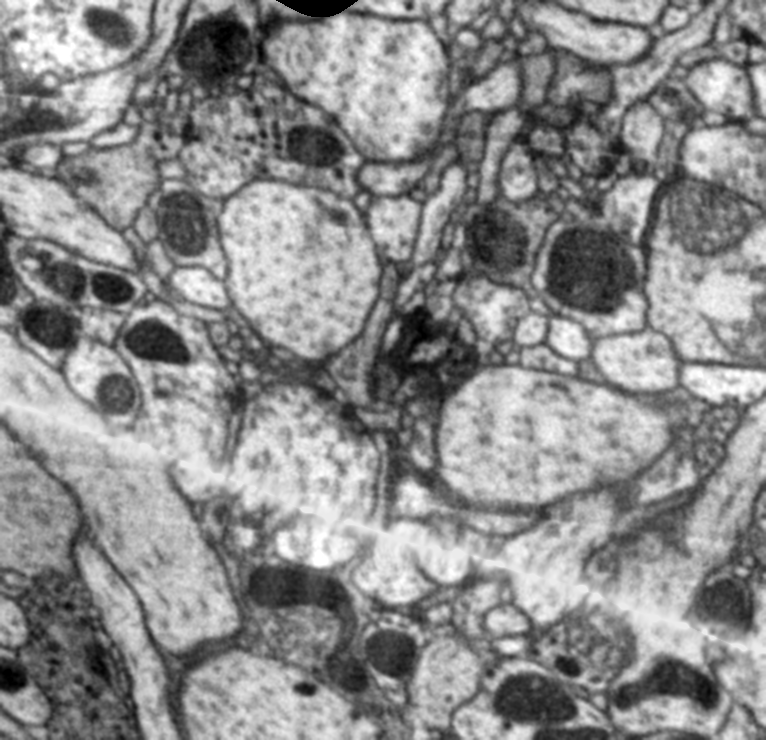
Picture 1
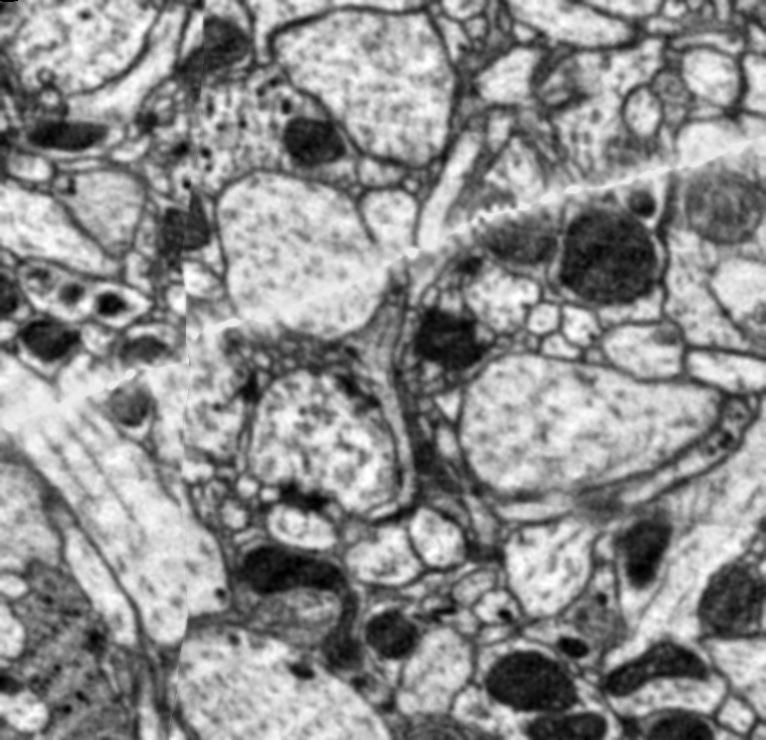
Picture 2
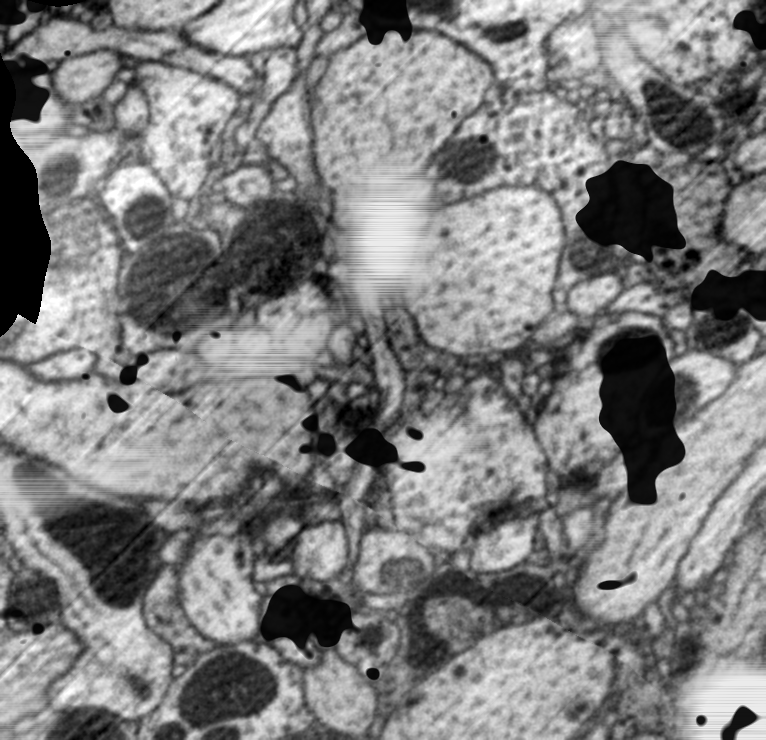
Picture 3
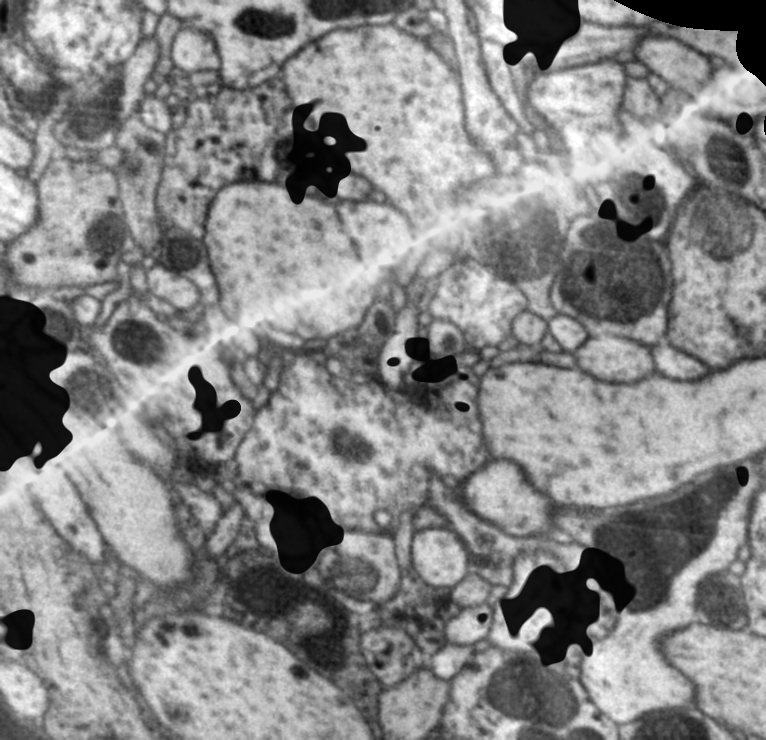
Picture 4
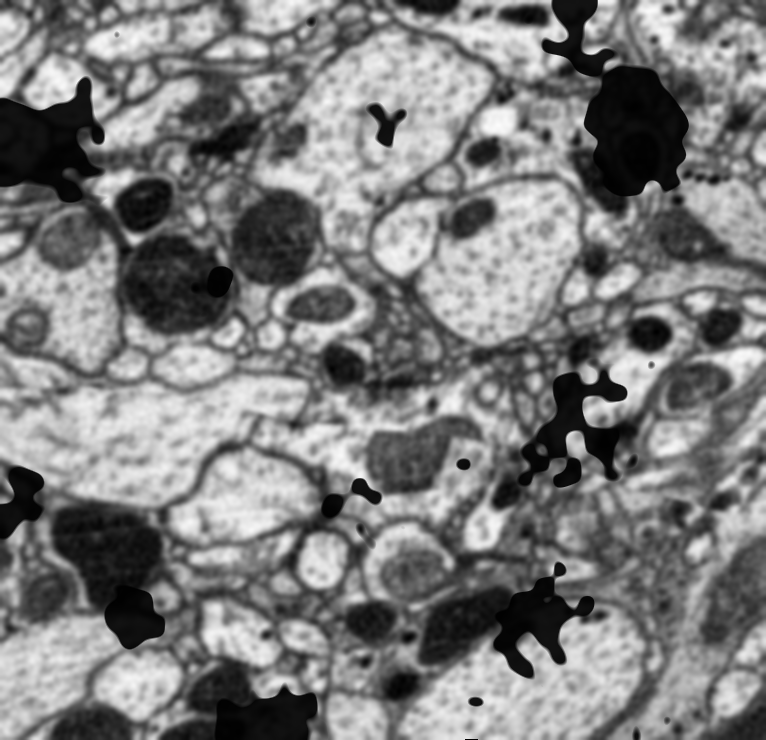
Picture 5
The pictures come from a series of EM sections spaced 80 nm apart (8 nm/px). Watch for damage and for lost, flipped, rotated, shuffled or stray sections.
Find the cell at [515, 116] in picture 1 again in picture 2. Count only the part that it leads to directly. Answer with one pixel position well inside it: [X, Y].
[500, 122]

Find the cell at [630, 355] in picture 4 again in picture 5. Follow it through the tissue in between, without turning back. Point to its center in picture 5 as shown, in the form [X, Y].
[188, 367]

